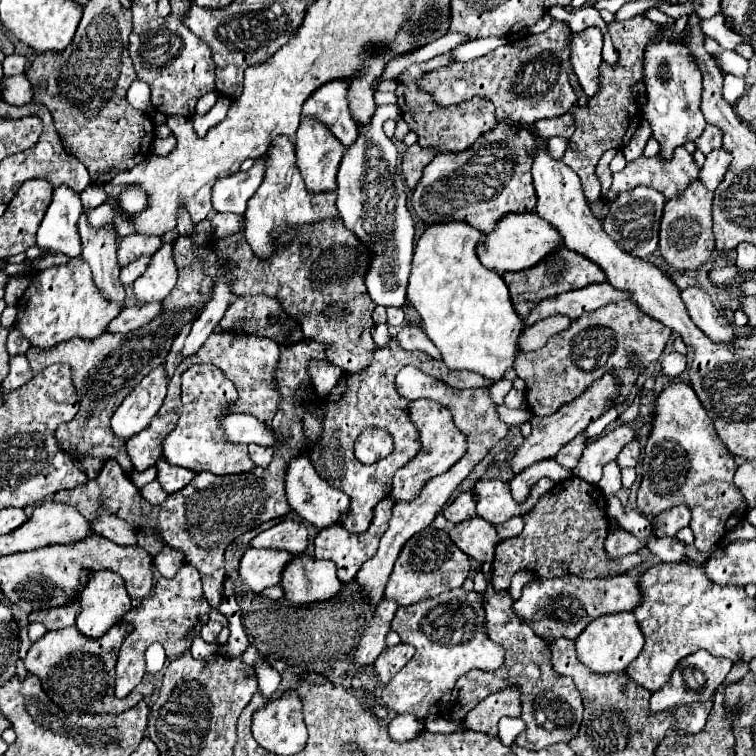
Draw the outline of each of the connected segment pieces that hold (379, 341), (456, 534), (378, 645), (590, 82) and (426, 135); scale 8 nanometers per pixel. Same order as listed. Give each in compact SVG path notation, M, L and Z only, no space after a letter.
M380 323L380 325L374 325L372 327L372 337L374 337L374 343L378 347L386 347L390 343L390 335L388 335L388 325L386 323Z
M472 517L456 523L450 529L450 539L468 555L480 563L494 559L494 547L500 541L494 525L482 517Z
M382 599L368 623L368 627L364 629L358 647L354 649L354 665L358 667L368 667L374 665L376 657L386 649L386 633L390 631L390 621L396 613L398 605L394 601L386 601Z
M588 27L580 33L572 33L570 39L570 63L578 75L578 81L586 95L598 87L598 61L602 53L602 31Z
M438 55L422 65L412 65L410 69L406 69L406 73L402 73L402 77L398 77L396 95L398 95L398 107L402 109L402 117L410 125L410 129L418 135L420 147L436 147L440 153L462 153L462 151L470 149L484 133L488 133L496 127L496 117L494 117L494 105L488 99L474 97L466 103L444 107L444 105L434 103L430 99L430 93L422 91L418 87L420 77L424 77L432 69L448 65L448 63L450 63L448 55Z

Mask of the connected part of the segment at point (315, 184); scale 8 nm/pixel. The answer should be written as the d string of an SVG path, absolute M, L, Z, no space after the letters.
M310 117L302 119L296 131L296 165L310 193L336 191L336 173L338 173L338 165L340 165L344 149L346 147L318 119L310 119Z

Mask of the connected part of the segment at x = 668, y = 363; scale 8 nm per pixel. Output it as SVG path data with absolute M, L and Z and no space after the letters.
M670 353L670 355L666 355L664 357L664 361L662 361L662 371L668 375L668 377L676 377L676 375L680 375L682 371L686 369L686 355L682 355L682 353Z

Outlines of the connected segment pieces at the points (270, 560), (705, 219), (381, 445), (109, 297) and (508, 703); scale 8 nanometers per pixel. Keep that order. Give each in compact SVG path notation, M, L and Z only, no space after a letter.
M246 549L240 559L240 579L254 591L260 593L262 589L276 585L280 581L282 567L292 559L286 551L276 549Z
M696 179L690 189L678 199L670 199L664 207L662 223L660 223L660 253L668 265L678 271L696 271L700 269L714 253L714 237L712 237L712 197L714 193L706 191L702 183Z
M378 427L366 429L366 433L358 437L354 449L356 449L356 457L362 463L374 463L376 459L382 459L392 451L392 435Z
M82 215L78 221L78 231L82 237L82 259L92 269L94 285L98 287L100 295L108 303L116 303L118 307L124 307L126 291L118 281L118 261L116 261L116 235L110 231L96 231L86 223L86 217Z
M504 687L482 699L468 715L466 725L472 731L498 735L498 721L502 717L520 717L522 713L522 691L516 687Z

